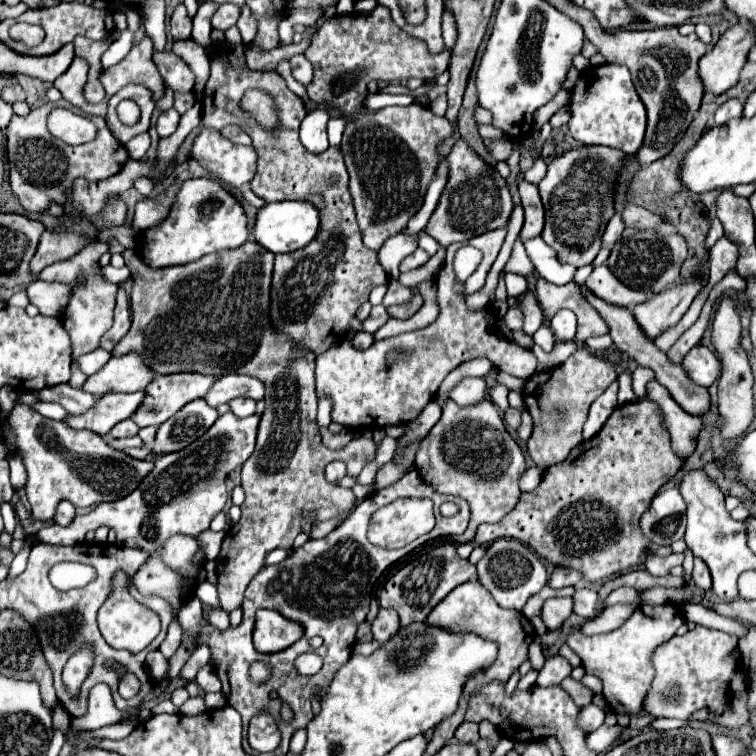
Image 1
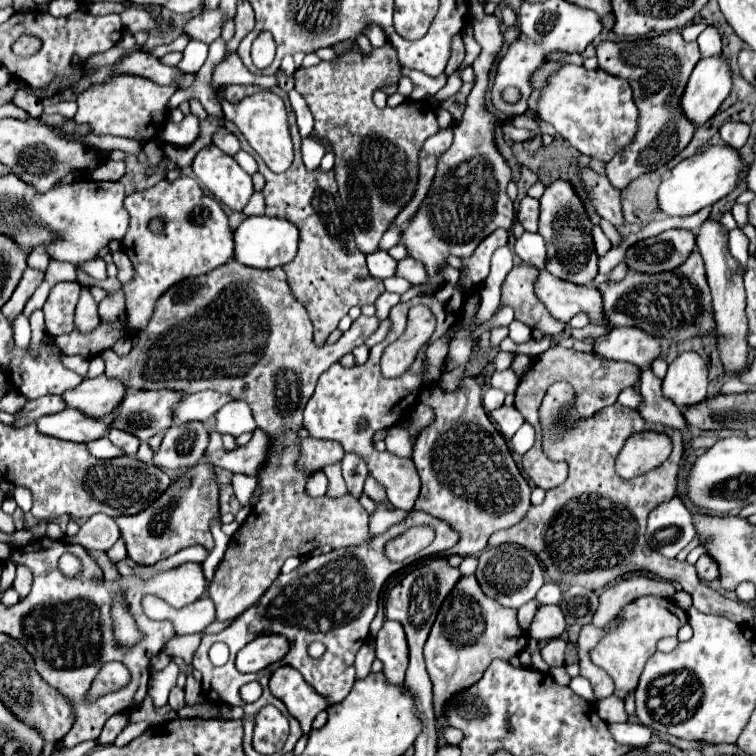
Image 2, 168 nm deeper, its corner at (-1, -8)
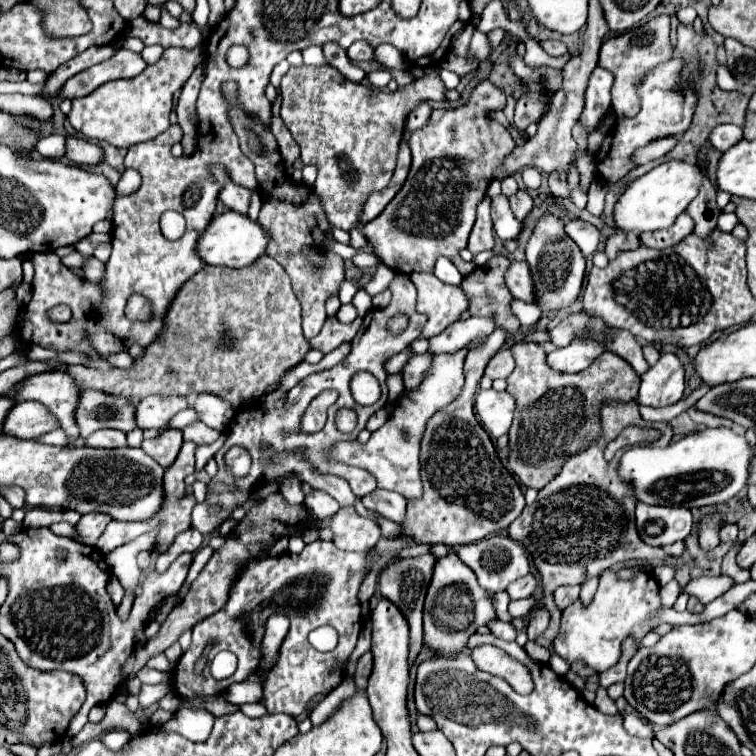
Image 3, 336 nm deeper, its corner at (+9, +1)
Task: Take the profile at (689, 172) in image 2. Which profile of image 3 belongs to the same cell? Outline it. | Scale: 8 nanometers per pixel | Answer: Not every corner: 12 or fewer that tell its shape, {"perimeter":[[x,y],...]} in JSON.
{"perimeter":[[670,159],[628,185],[624,231],[670,227],[702,185],[694,161]]}

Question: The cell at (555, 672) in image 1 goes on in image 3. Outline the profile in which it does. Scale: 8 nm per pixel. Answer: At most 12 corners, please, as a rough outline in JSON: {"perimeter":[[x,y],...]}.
{"perimeter":[[544,607],[534,609],[526,629],[528,639],[546,631],[550,613]]}

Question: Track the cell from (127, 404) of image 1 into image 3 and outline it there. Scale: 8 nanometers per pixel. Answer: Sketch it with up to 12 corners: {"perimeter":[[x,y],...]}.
{"perimeter":[[36,401],[12,409],[4,433],[40,439],[58,419]]}

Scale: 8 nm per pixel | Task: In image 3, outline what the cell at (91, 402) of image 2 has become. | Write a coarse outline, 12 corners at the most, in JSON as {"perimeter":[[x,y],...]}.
{"perimeter":[[68,371],[38,373],[6,397],[40,401],[78,437],[82,387]]}

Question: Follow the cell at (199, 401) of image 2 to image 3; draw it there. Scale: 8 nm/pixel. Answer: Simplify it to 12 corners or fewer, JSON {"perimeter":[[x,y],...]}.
{"perimeter":[[150,395],[136,405],[140,429],[162,431],[190,405],[182,395]]}

